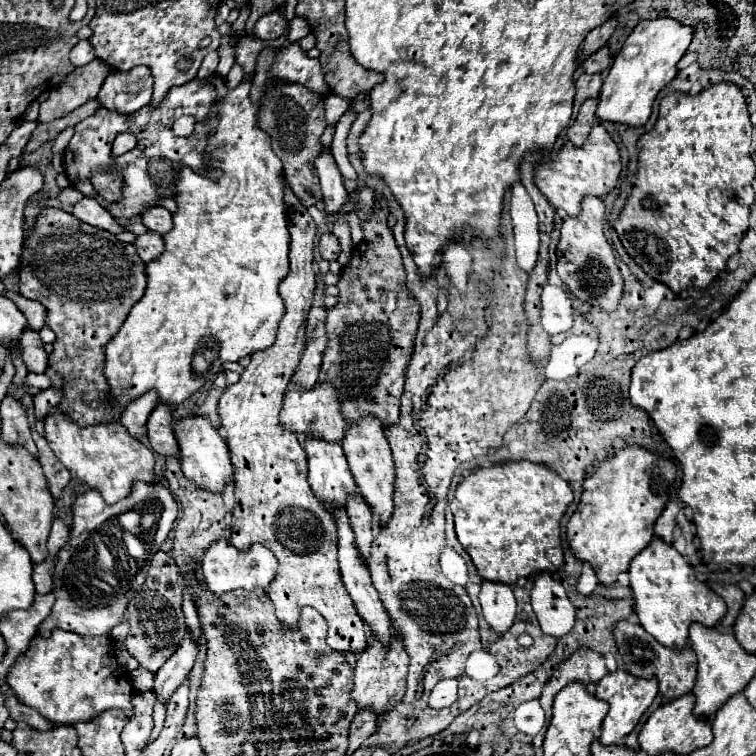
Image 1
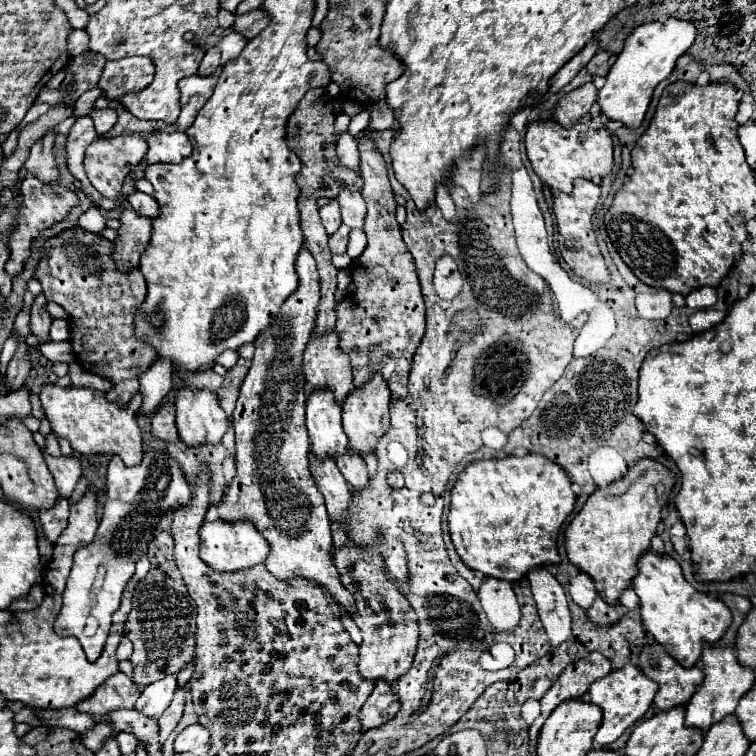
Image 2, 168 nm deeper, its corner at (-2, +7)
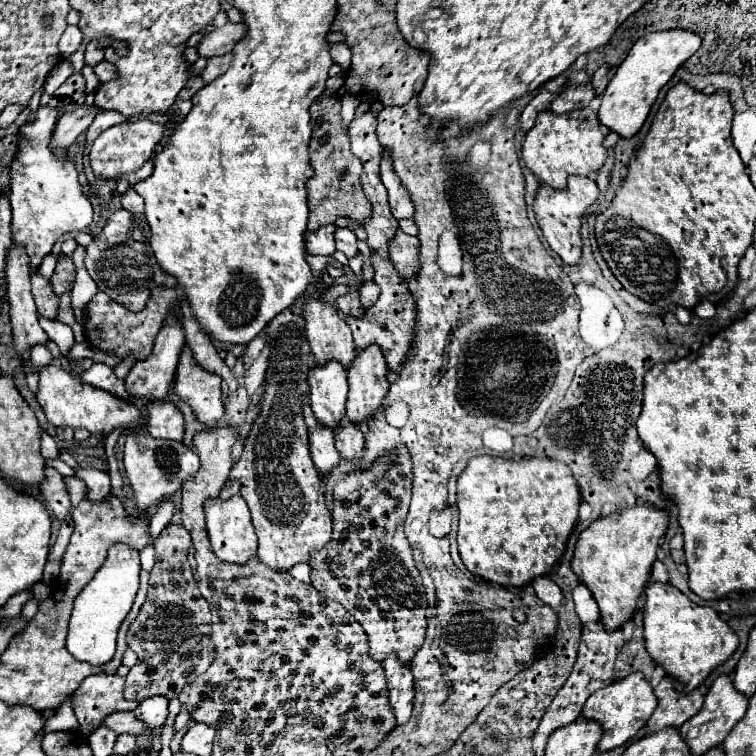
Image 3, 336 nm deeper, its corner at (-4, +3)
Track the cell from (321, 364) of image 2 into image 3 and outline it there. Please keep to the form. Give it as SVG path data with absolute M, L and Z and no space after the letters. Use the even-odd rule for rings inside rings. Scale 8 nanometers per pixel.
M313 295L311 299L305 297L301 315L305 319L305 337L315 363L323 365L329 359L337 359L347 367L355 357L355 345L345 317L333 305L323 305L323 301Z

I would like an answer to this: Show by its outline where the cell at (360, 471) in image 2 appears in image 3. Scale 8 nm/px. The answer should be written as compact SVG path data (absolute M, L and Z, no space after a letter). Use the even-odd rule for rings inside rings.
M341 421L339 429L335 431L335 447L345 459L357 459L363 453L363 431L359 425L351 425L349 421Z

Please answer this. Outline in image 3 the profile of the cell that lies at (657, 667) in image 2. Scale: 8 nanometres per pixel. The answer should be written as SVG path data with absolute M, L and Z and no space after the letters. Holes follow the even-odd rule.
M663 677L663 681L655 687L655 697L657 707L647 721L649 733L657 733L667 727L681 727L703 707L703 695L699 689L691 693L679 693L675 691L671 677Z

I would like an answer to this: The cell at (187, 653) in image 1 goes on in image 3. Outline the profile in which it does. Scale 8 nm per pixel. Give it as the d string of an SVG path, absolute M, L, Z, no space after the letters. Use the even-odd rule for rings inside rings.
M157 695L157 697L151 697L151 699L143 701L143 703L139 703L133 713L147 727L159 727L167 719L167 705L169 705L169 699Z

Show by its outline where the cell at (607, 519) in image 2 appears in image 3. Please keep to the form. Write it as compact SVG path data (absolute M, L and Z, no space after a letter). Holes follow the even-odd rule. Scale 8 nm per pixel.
M635 505L593 521L581 533L571 567L581 583L593 593L601 611L601 623L609 631L617 631L637 611L637 599L645 591L667 527L669 517L665 511L651 505Z

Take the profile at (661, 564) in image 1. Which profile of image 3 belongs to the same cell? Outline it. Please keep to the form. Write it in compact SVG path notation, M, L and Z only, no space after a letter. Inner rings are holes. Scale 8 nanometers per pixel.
M649 583L645 589L645 649L649 657L655 661L655 665L661 665L665 673L685 687L683 691L693 691L699 687L707 675L717 669L721 663L725 663L735 649L739 647L739 637L731 631L731 627L719 619L719 615L711 607L699 607L691 603L679 589L675 589L669 583Z

